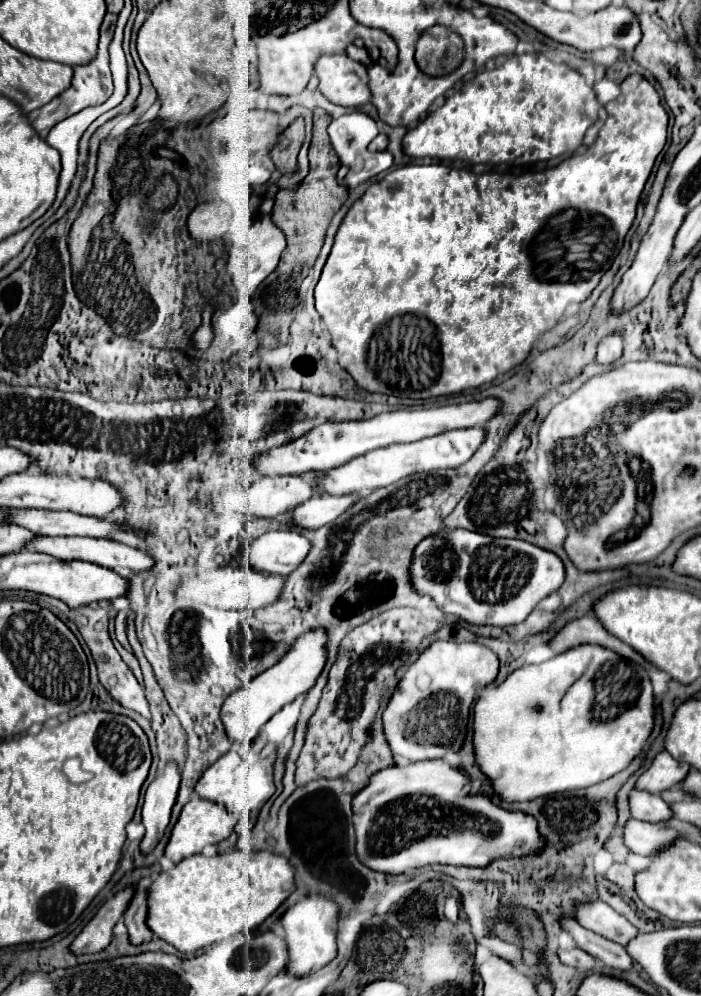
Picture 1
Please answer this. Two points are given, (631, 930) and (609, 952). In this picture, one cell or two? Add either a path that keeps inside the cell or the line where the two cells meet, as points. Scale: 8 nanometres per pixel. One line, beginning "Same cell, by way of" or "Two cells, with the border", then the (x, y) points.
Two cells, with the border (576, 919), (584, 928), (592, 930), (592, 932), (600, 934), (600, 936), (616, 942), (616, 944), (620, 944), (620, 946), (627, 947)

